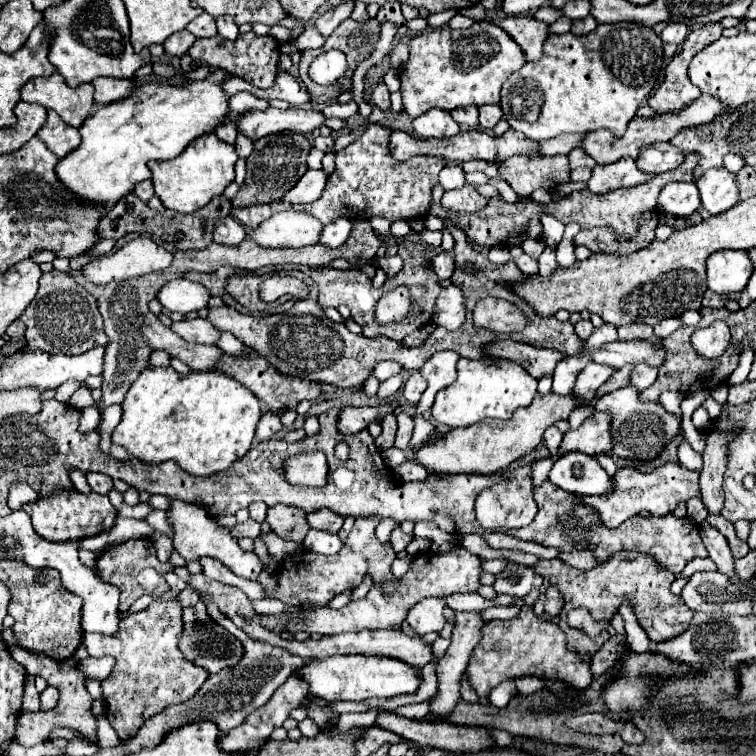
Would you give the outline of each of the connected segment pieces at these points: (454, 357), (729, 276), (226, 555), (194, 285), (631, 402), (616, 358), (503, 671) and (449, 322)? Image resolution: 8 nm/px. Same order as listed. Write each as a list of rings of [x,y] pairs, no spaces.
[[[436,352],[432,356],[432,360],[428,360],[420,372],[424,374],[424,378],[428,380],[428,388],[424,390],[420,402],[418,402],[418,412],[428,412],[434,404],[434,396],[450,386],[456,380],[456,362],[458,362],[458,354],[456,352]]]
[[[720,250],[708,258],[708,288],[718,294],[742,292],[752,276],[752,260],[746,250]]]
[[[174,500],[168,510],[168,520],[174,526],[174,548],[186,562],[200,560],[202,556],[210,556],[220,560],[236,576],[246,580],[258,580],[260,572],[264,572],[264,564],[260,562],[260,558],[254,552],[244,552],[238,546],[236,538],[230,536],[230,530],[222,528],[214,518],[210,518],[204,512],[204,508],[196,508],[196,504],[184,504],[182,500]]]
[[[186,278],[170,280],[158,292],[158,300],[164,308],[168,308],[170,312],[184,314],[184,316],[188,316],[190,312],[208,308],[210,298],[212,298],[212,294],[208,288],[204,288],[198,282],[190,282]]]
[[[632,386],[618,388],[614,392],[608,392],[606,396],[600,396],[594,402],[594,410],[602,410],[612,414],[612,438],[614,448],[612,452],[622,458],[634,458],[634,460],[650,460],[660,454],[660,450],[678,434],[680,430],[680,418],[668,414],[662,404],[648,404],[638,400],[638,390]]]
[[[630,340],[630,342],[610,342],[592,354],[592,360],[598,364],[606,364],[612,368],[622,368],[624,364],[640,364],[648,362],[650,366],[660,366],[664,352],[658,344],[648,344],[646,340]]]
[[[524,606],[522,614],[512,620],[492,620],[484,624],[480,644],[472,650],[470,664],[466,668],[468,682],[472,690],[480,696],[488,696],[494,686],[504,680],[512,680],[514,676],[536,676],[542,680],[562,680],[572,688],[588,688],[592,682],[590,674],[590,658],[576,656],[574,652],[566,650],[566,636],[564,632],[548,620],[540,620],[532,606]]]
[[[448,286],[440,292],[436,300],[436,314],[434,324],[444,326],[448,330],[458,330],[466,320],[466,304],[464,304],[464,292],[460,286]]]

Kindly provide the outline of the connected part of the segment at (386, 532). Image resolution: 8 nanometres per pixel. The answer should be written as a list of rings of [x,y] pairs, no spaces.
[[[391,518],[381,520],[379,525],[376,527],[376,537],[383,543],[389,541],[391,532],[398,526]]]

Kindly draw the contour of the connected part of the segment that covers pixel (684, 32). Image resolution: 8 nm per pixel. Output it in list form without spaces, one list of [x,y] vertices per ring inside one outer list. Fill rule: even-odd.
[[[676,22],[668,24],[668,26],[662,30],[662,34],[660,34],[662,42],[672,42],[672,44],[684,42],[686,36],[688,36],[688,26],[686,26],[686,24],[676,24]]]

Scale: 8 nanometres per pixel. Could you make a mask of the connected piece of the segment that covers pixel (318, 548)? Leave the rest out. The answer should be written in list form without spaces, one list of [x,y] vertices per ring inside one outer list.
[[[310,530],[304,538],[304,548],[316,554],[336,554],[342,548],[342,542],[336,534],[322,532],[322,530]]]

